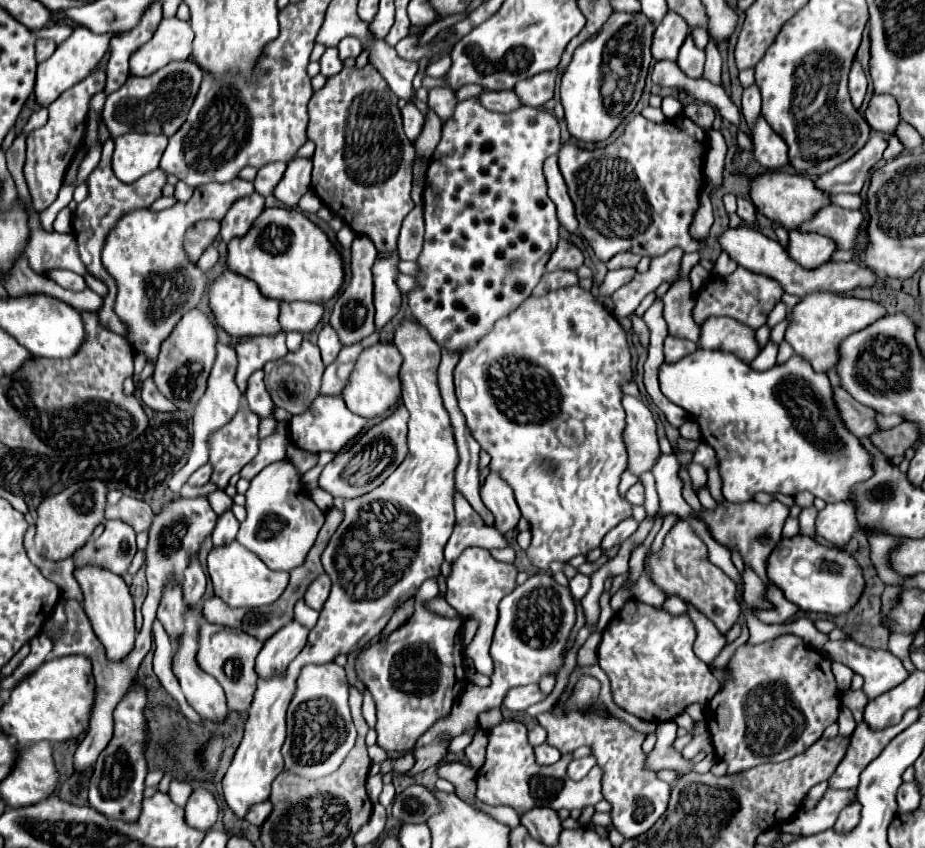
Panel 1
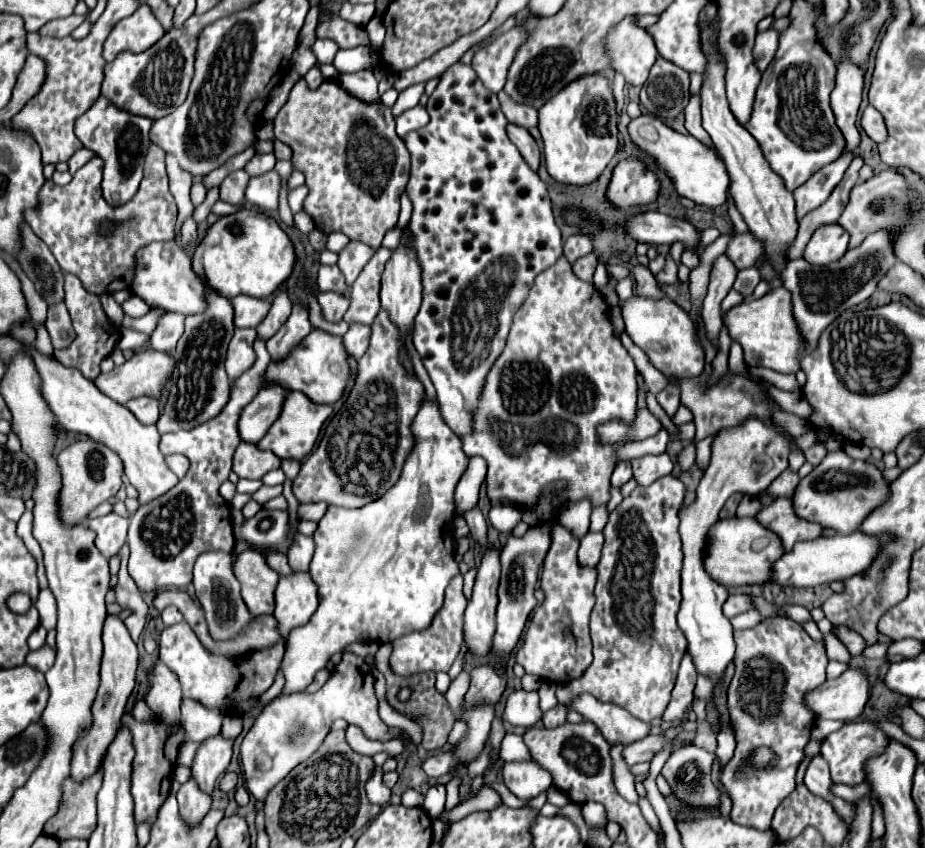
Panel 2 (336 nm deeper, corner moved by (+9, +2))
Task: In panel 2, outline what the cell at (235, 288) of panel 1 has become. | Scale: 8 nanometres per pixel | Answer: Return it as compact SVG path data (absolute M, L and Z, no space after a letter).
M152 242L144 250L136 252L136 270L132 280L132 294L140 296L150 308L162 308L168 312L178 312L184 316L200 314L206 308L204 302L204 282L194 274L188 256L174 242Z

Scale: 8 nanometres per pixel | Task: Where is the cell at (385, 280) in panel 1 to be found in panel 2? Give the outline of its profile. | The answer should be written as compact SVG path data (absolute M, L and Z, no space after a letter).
M356 324L356 326L350 326L350 330L342 336L342 342L344 342L344 348L348 350L348 354L352 358L362 358L368 350L368 342L370 342L370 328L364 326L364 324Z

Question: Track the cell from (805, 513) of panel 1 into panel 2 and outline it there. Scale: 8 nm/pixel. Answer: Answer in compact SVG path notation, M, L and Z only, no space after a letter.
M786 468L786 470L784 470L784 474L780 474L780 476L772 482L772 486L768 486L766 494L768 494L768 496L772 496L772 498L780 498L780 496L792 498L794 488L798 486L798 482L800 482L798 472L792 472L792 470L788 470L788 468Z

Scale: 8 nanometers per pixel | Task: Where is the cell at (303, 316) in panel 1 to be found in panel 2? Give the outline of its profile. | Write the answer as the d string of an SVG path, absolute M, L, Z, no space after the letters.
M236 296L230 302L234 308L234 326L238 328L256 328L270 310L270 300L252 296Z

